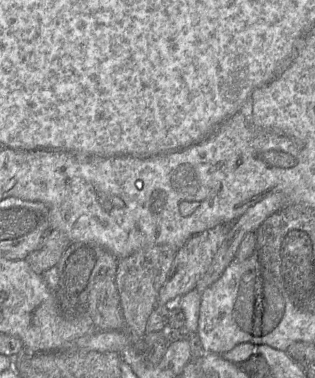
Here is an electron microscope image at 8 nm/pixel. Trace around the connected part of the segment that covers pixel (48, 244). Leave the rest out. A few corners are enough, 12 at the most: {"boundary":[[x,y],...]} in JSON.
{"boundary":[[50,230],[27,258],[39,275],[55,267],[71,245],[61,231]]}

